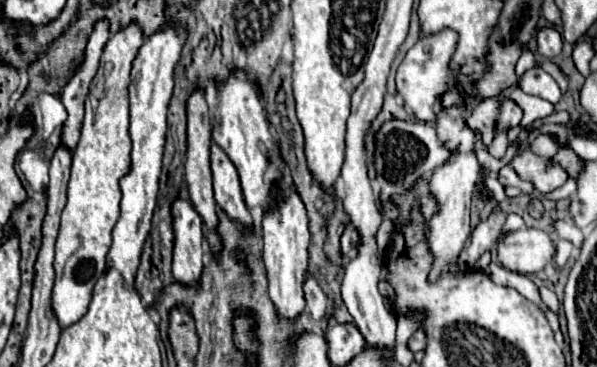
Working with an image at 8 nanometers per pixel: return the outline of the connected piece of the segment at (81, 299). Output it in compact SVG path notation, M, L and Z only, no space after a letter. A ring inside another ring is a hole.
M130 25L124 31L114 33L100 59L100 67L90 85L90 95L86 99L86 115L82 123L82 137L74 151L72 175L68 181L68 201L62 211L60 233L56 239L54 257L54 287L52 287L52 309L58 317L62 329L74 325L86 315L90 305L92 289L96 279L104 273L106 253L112 243L112 227L120 217L120 179L130 173L130 107L128 107L128 87L130 87L130 65L142 47L142 33L138 25Z

